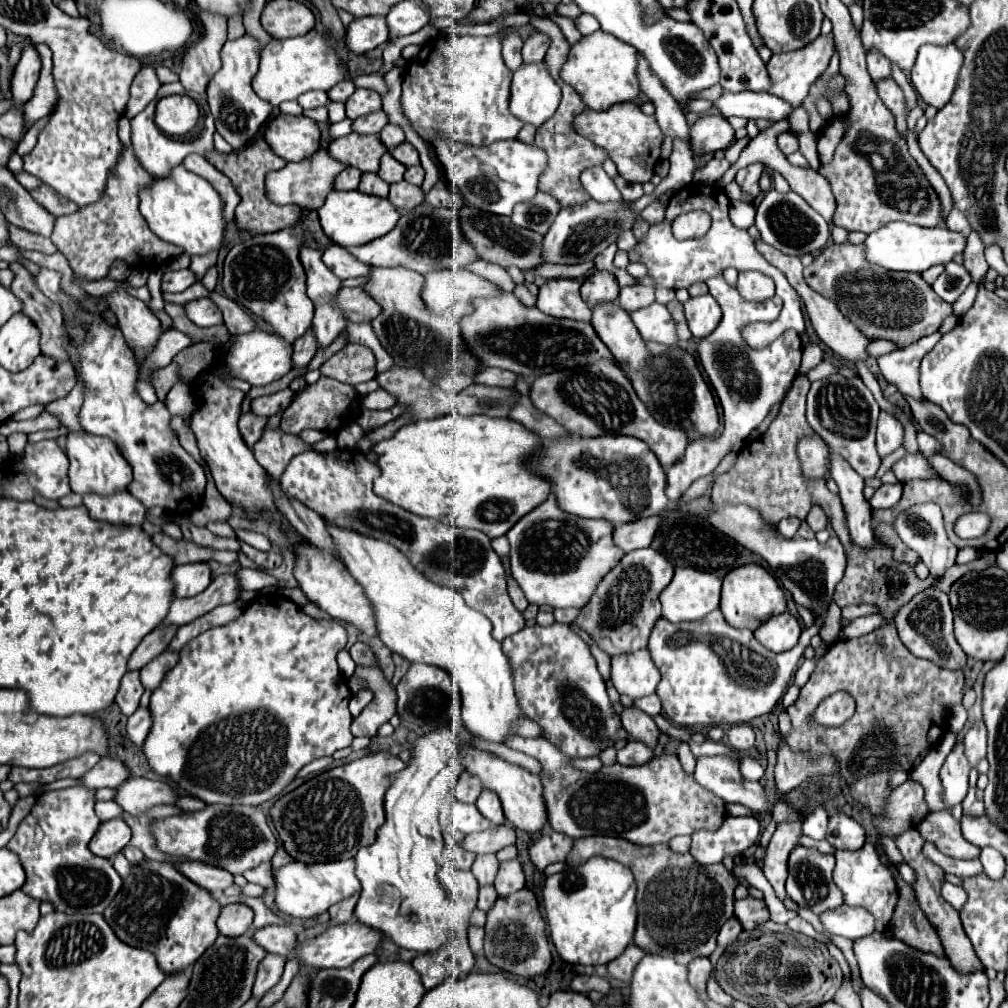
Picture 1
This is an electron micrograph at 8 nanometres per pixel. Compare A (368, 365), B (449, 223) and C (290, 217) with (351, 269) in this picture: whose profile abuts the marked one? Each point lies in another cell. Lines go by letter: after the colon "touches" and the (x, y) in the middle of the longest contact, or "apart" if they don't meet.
A: apart
B: touches (355, 257)
C: apart

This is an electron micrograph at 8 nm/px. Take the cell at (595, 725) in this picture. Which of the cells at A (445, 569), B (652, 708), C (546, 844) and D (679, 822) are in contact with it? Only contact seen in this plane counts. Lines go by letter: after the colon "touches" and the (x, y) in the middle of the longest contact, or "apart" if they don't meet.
A: touches (513, 633)
B: apart
C: apart
D: touches (558, 748)

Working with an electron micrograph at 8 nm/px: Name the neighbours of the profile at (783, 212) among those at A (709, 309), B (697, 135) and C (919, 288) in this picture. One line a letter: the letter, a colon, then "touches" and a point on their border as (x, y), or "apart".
A: apart
B: apart
C: touches (824, 248)

